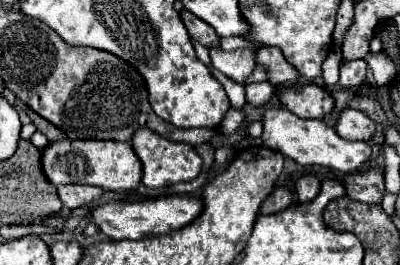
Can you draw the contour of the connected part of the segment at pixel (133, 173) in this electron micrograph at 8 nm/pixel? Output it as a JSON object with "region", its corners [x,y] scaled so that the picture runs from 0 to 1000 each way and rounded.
{"region":[[[150,528],[130,536],[105,574],[110,657],[135,702],[155,694],[230,694],[260,717],[330,725],[355,687],[355,611],[320,536],[285,528]]]}

